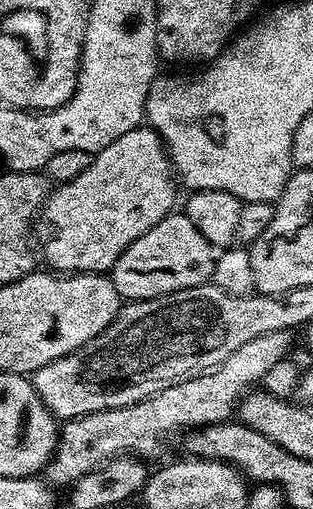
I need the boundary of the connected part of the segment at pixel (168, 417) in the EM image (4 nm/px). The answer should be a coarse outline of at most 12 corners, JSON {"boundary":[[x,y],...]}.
{"boundary":[[265,332],[152,398],[62,423],[45,478],[70,487],[174,430],[213,426],[290,354]]}

